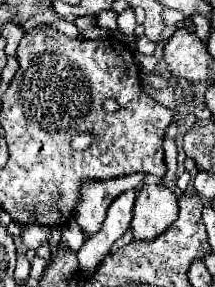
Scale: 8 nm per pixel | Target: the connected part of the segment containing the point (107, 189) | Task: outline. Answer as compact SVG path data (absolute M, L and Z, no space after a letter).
M143 173L113 177L105 181L85 181L81 190L81 200L75 211L75 220L87 237L101 229L105 213L121 193L135 189L143 179Z

